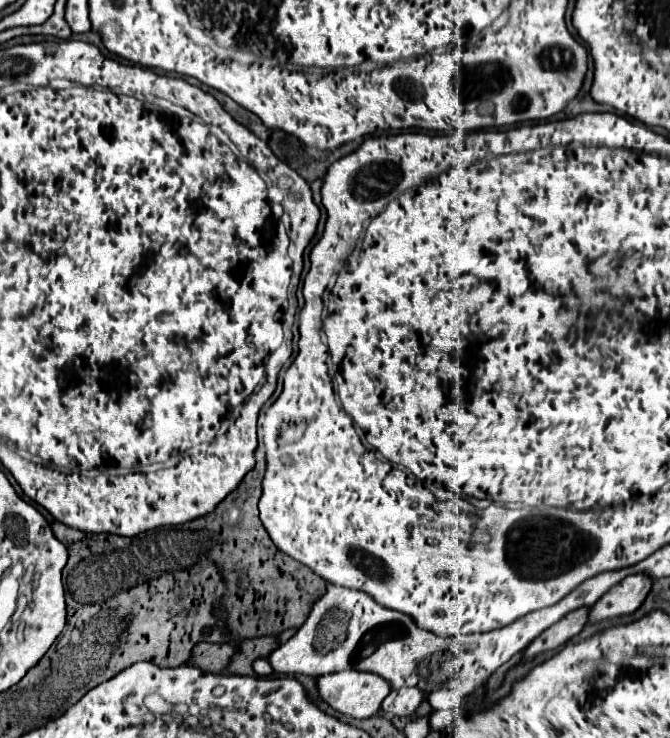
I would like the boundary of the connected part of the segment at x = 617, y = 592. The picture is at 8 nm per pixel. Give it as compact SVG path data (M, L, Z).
M631 574L629 578L623 578L607 594L603 594L599 602L591 606L589 622L633 614L647 598L651 586L653 586L653 580L647 578L647 574Z

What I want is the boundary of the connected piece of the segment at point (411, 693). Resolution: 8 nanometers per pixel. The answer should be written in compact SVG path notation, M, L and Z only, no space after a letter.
M399 688L393 690L381 704L381 710L387 718L393 716L411 716L417 706L423 702L425 694L419 688Z

